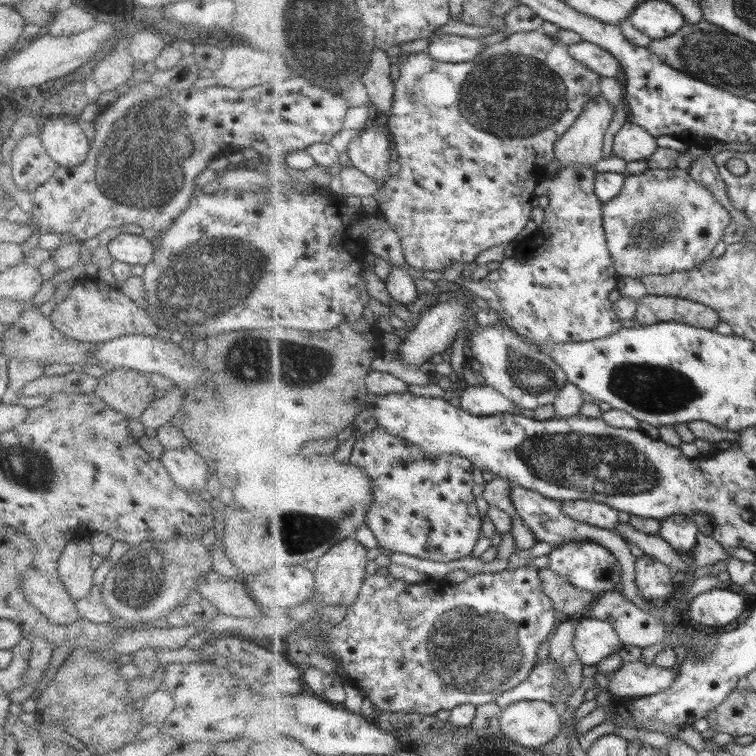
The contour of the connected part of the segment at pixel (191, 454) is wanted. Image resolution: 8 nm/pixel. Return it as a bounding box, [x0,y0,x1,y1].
[160,447,210,493]

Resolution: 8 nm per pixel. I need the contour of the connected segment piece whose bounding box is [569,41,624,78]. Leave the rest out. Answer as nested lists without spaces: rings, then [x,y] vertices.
[[[582,41],[580,44],[570,45],[569,50],[572,57],[587,65],[602,76],[616,78],[624,69],[621,63],[607,50],[601,48],[599,44]]]

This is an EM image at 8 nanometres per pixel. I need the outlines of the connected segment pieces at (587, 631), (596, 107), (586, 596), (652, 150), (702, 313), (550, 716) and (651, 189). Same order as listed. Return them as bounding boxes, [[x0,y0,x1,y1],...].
[[576,618,625,666],[556,94,616,167],[541,566,600,618],[614,120,659,162],[637,294,723,331],[502,701,564,749],[605,169,732,279]]

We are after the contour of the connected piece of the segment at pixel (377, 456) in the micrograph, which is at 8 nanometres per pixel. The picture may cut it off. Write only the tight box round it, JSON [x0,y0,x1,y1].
[351,427,482,562]

